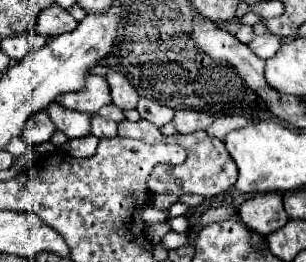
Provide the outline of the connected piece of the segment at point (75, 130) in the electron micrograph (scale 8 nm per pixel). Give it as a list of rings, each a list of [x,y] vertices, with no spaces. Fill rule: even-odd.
[[[49,105],[47,109],[49,119],[55,123],[59,131],[63,131],[69,139],[75,137],[85,137],[91,133],[91,115],[71,111],[71,109],[61,109],[61,105]]]

